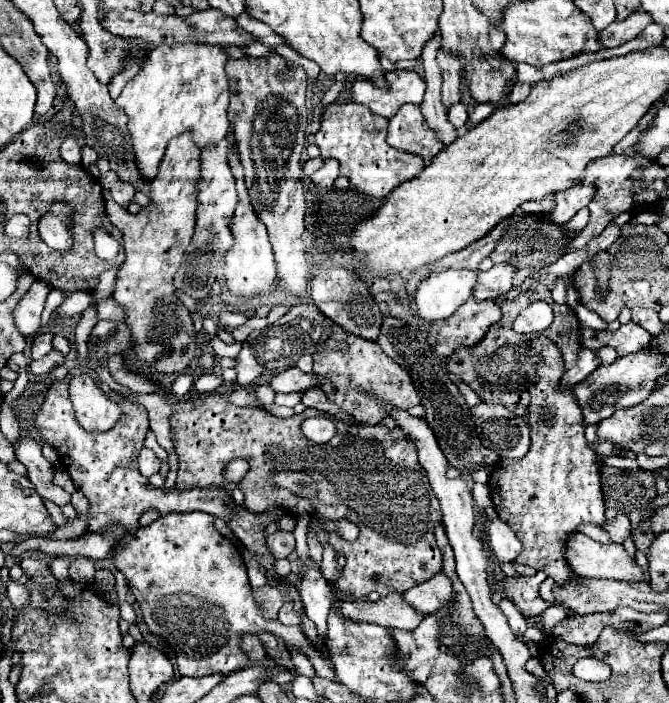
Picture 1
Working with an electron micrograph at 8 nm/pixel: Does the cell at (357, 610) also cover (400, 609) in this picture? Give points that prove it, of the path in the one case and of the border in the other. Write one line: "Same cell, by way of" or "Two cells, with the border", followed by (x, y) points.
Same cell, by way of (378, 611)

